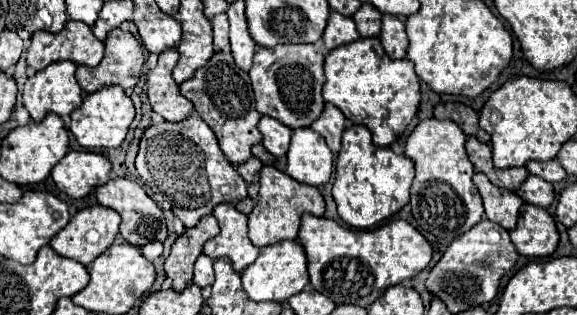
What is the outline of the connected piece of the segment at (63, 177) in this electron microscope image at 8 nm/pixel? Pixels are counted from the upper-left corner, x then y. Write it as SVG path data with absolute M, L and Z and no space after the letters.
M67 152L53 168L51 178L71 198L85 198L93 188L109 182L111 162L97 152Z

